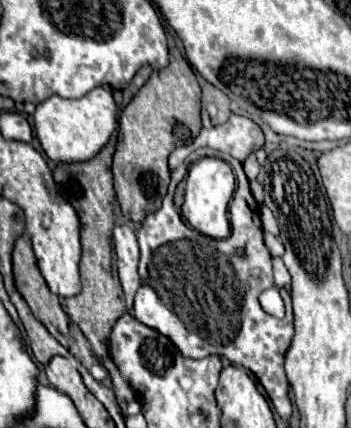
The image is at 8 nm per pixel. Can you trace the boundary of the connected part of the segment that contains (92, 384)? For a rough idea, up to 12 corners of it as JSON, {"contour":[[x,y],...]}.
{"contour":[[84,381],[86,387],[106,405],[121,411],[111,388],[98,381]]}

